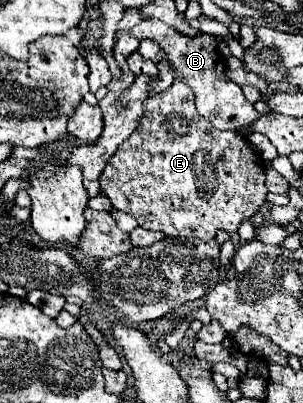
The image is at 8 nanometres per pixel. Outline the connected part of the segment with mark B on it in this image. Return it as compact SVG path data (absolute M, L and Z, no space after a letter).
M144 20L138 26L132 28L132 36L138 40L152 40L156 42L164 54L166 60L172 64L174 68L174 76L180 78L182 82L186 82L196 96L196 110L200 112L200 116L204 116L208 122L212 122L214 128L218 130L240 130L244 126L250 126L252 122L256 122L260 118L260 114L254 110L254 106L246 100L242 88L238 84L234 84L226 74L226 66L224 66L224 56L218 52L216 48L216 36L212 34L202 34L196 38L188 38L184 34L180 34L178 30L170 28L168 24L160 22L160 20Z

